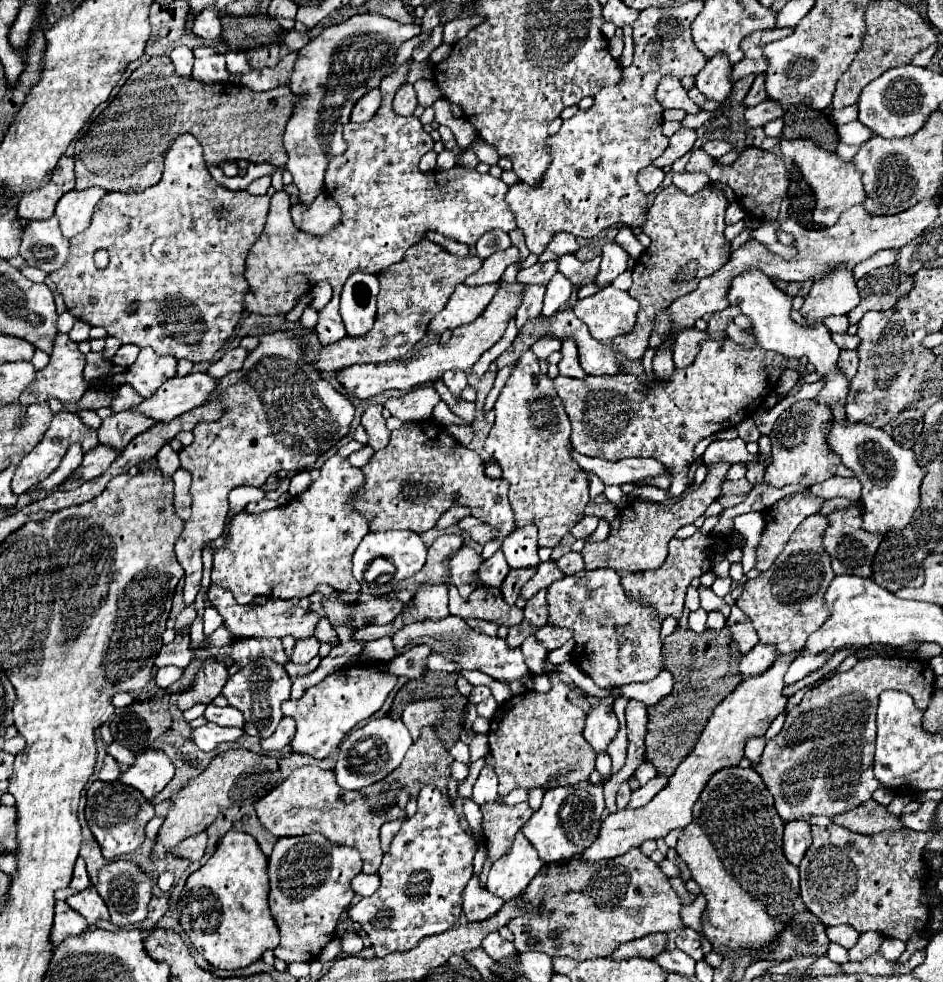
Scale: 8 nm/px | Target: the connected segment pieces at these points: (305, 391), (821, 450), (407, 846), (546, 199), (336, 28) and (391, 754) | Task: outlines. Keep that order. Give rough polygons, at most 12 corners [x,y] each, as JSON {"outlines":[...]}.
{"outlines":[[[260,335],[220,379],[228,407],[180,451],[192,515],[174,545],[184,601],[228,493],[308,469],[350,433],[354,405]],[[798,401],[770,433],[764,481],[854,477],[826,447],[830,407]],[[432,785],[374,895],[348,911],[376,951],[410,951],[462,913],[476,843]],[[702,1],[648,7],[634,63],[566,119],[540,187],[506,201],[530,253],[646,221],[668,147],[656,85],[698,75]],[[366,13],[298,51],[286,169],[310,205],[354,103],[416,23]],[[372,719],[338,747],[338,785],[358,791],[402,763],[410,731]]]}

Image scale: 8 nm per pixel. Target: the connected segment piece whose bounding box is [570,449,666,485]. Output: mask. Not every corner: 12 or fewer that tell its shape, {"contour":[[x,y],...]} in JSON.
{"contour":[[576,453],[582,469],[604,485],[664,475],[656,459],[606,461]]}

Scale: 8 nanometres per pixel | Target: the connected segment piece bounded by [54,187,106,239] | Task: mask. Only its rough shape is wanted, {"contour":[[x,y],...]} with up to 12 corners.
{"contour":[[102,187],[70,191],[54,215],[60,231],[72,239],[90,225]]}

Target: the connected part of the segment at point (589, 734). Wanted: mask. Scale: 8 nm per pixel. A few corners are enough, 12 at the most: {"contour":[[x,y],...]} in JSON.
{"contour":[[612,697],[586,719],[584,737],[596,753],[608,753],[618,733]]}

